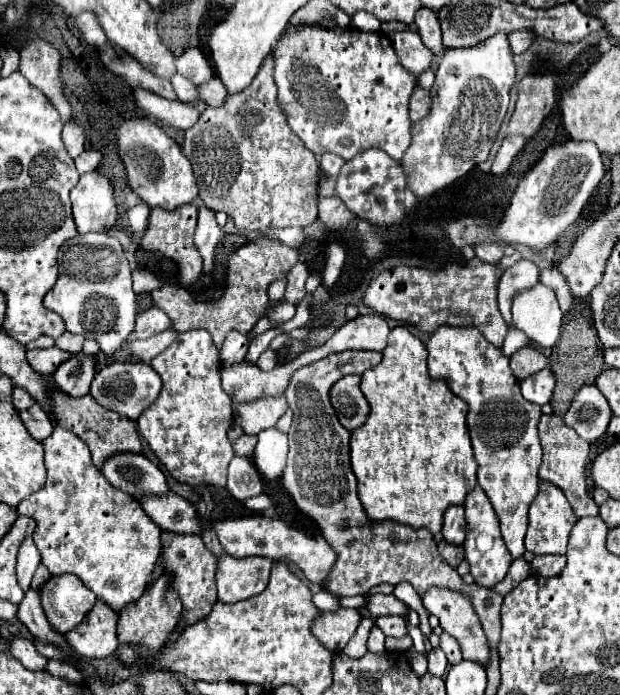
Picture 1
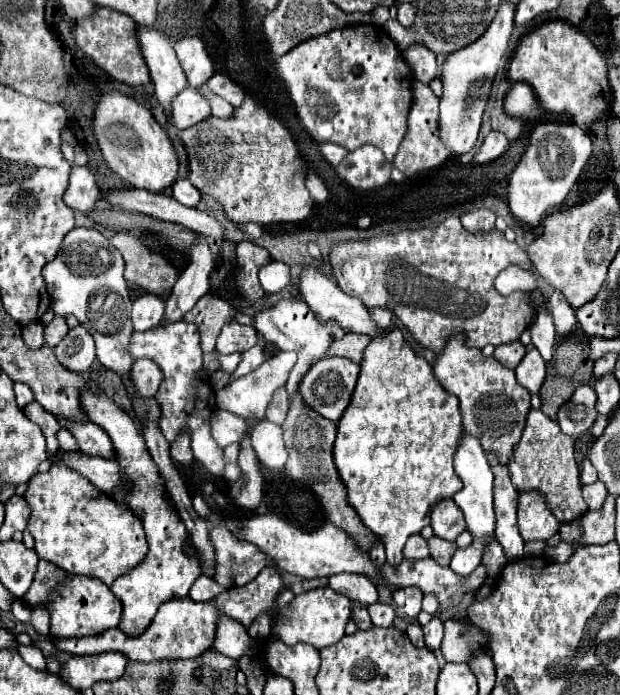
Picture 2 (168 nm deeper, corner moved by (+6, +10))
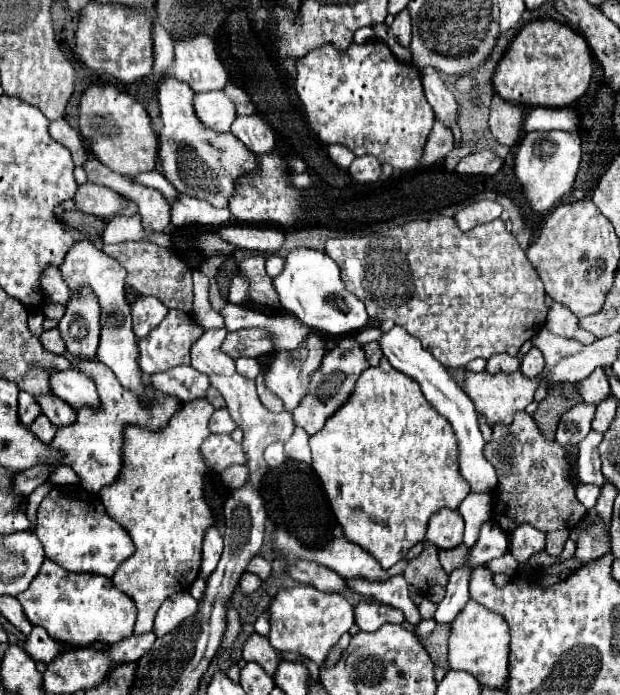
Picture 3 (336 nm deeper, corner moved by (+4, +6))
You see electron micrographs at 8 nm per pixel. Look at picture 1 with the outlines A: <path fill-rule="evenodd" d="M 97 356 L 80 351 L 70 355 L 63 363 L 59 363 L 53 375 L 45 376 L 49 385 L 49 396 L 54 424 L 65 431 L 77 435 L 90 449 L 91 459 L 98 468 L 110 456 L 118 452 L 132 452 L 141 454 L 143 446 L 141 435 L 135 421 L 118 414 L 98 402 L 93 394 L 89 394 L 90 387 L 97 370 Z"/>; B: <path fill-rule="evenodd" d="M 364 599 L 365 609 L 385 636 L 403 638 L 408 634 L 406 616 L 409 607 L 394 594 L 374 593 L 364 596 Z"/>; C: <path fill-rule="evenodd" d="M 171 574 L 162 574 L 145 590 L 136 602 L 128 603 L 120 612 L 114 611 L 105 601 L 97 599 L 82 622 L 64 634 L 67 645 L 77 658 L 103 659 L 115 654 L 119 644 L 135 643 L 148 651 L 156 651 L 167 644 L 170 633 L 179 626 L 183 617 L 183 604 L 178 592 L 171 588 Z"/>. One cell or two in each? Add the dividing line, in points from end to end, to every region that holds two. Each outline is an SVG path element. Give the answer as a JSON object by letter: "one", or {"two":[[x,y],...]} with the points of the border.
{"A":{"two":[[53,375],[54,384],[68,394],[73,396],[88,394]]},"B":{"two":[[405,617],[402,615],[381,615],[375,620]]},"C":{"two":[[119,612],[116,623],[116,635],[119,643]]}}

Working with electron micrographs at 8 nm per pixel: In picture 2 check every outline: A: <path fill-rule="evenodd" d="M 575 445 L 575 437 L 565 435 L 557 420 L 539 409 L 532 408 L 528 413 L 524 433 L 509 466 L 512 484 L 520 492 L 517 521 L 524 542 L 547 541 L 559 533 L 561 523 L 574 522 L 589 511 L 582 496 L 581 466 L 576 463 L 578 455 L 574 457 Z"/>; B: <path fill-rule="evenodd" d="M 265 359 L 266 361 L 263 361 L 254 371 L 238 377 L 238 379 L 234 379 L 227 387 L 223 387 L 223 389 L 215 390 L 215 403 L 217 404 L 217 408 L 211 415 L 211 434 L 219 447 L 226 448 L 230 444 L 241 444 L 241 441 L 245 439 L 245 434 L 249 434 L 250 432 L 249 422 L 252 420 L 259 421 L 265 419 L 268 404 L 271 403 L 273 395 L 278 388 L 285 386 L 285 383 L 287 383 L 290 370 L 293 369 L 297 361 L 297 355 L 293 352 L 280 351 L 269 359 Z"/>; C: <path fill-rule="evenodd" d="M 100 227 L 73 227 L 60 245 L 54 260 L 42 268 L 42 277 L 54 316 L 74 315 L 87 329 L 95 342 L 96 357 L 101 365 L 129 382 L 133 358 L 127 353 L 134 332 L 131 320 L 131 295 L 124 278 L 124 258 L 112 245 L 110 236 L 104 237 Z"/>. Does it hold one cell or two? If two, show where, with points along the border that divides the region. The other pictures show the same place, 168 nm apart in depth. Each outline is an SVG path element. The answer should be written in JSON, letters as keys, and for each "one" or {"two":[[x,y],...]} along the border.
{"A":{"two":[[520,492],[529,489],[540,490],[544,494],[547,506],[560,524]]},"B":{"two":[[217,408],[235,413],[248,422]]},"C":"one"}

